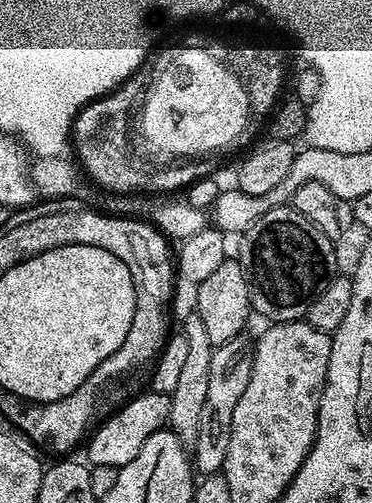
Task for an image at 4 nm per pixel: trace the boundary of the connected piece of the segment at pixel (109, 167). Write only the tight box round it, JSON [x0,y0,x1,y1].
[72,71,213,197]

